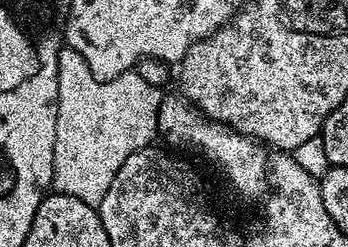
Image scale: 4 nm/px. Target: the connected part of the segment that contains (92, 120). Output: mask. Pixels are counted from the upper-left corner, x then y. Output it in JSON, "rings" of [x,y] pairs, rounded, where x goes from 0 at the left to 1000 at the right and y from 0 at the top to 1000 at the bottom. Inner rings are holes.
{"rings":[[[184,182],[164,243],[164,567],[152,567],[152,713],[144,765],[161,785],[221,794],[244,826],[284,838],[325,745],[325,713],[382,632],[382,615],[437,587],[457,522],[457,441],[474,393],[460,352],[405,324],[405,308],[368,291],[310,332],[279,324],[244,259],[244,227],[198,182]]]}

